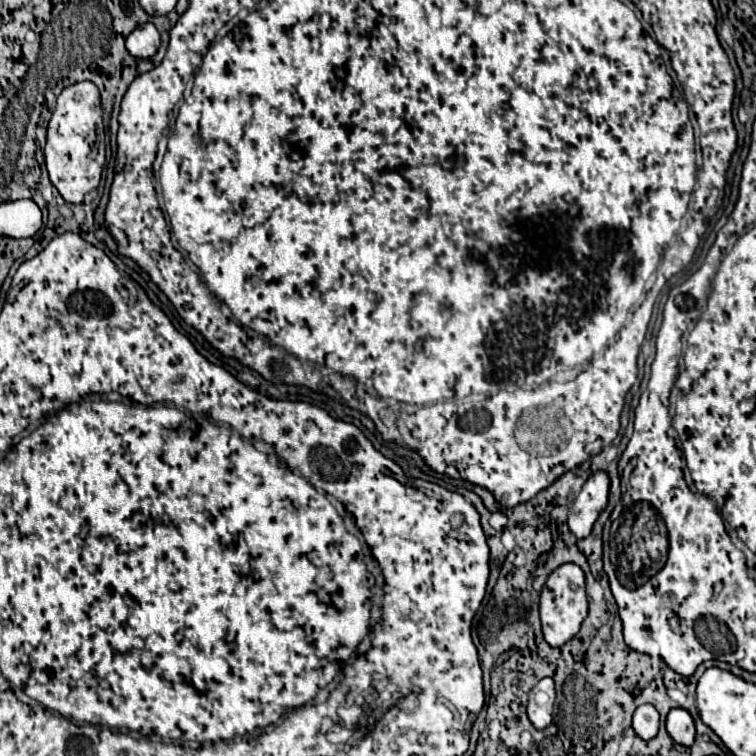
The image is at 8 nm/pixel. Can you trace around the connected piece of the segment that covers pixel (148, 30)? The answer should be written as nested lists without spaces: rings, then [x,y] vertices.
[[[151,23],[139,25],[127,37],[127,41],[125,41],[125,47],[131,53],[131,57],[137,57],[137,59],[149,59],[149,57],[153,57],[157,53],[159,45],[161,45],[159,31]]]

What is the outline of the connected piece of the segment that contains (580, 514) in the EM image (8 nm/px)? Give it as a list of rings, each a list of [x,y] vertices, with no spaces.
[[[595,473],[583,485],[581,493],[575,497],[571,507],[567,525],[577,539],[589,537],[593,523],[597,521],[599,513],[607,507],[609,497],[609,477],[605,473]]]

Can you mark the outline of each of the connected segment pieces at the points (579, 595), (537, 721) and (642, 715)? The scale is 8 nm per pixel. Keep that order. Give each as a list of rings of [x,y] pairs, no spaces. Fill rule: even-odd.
[[[565,563],[561,567],[557,567],[543,591],[541,591],[541,625],[543,625],[543,637],[551,647],[563,647],[567,641],[571,641],[571,637],[575,637],[575,633],[579,633],[579,627],[583,623],[583,619],[587,617],[587,595],[585,595],[585,575],[583,571],[573,565],[573,563]]]
[[[545,677],[529,691],[527,715],[529,721],[535,725],[535,729],[543,731],[551,725],[553,705],[555,705],[555,683],[551,677]]]
[[[641,705],[633,713],[633,729],[643,741],[651,741],[659,731],[659,713],[653,705]]]

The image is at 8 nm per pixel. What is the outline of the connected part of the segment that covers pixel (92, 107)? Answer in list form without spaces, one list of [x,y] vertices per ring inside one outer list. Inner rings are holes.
[[[81,81],[63,89],[47,127],[47,145],[43,153],[51,183],[67,203],[83,203],[85,195],[95,191],[101,183],[105,143],[99,141],[97,129],[103,129],[103,111],[97,87],[91,81]]]

